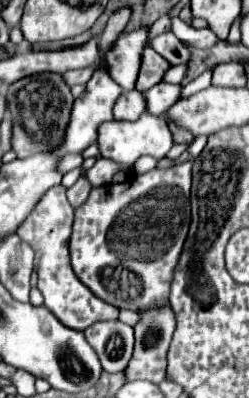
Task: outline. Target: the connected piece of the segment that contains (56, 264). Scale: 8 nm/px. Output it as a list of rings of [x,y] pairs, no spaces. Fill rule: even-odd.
[[[55,186],[41,198],[41,202],[35,206],[33,214],[29,214],[29,218],[25,218],[25,222],[21,222],[21,226],[17,228],[17,234],[25,242],[29,242],[31,248],[35,250],[35,270],[39,274],[37,288],[41,290],[41,294],[45,298],[45,308],[53,310],[53,314],[57,318],[61,318],[61,322],[65,322],[65,326],[73,326],[75,330],[85,330],[93,322],[117,320],[119,310],[115,306],[109,306],[103,300],[95,298],[89,292],[89,288],[85,288],[79,282],[79,278],[73,274],[71,264],[69,264],[69,246],[67,246],[69,236],[71,236],[71,226],[73,226],[73,206],[69,204],[69,200],[65,196],[65,188]]]

